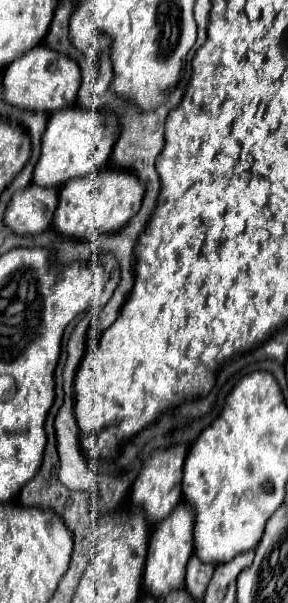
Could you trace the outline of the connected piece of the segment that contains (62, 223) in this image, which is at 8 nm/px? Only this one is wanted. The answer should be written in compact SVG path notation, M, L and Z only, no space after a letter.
M101 170L89 176L69 180L59 192L59 206L53 216L53 226L65 234L79 238L87 232L117 232L139 212L143 200L143 182L131 172Z

